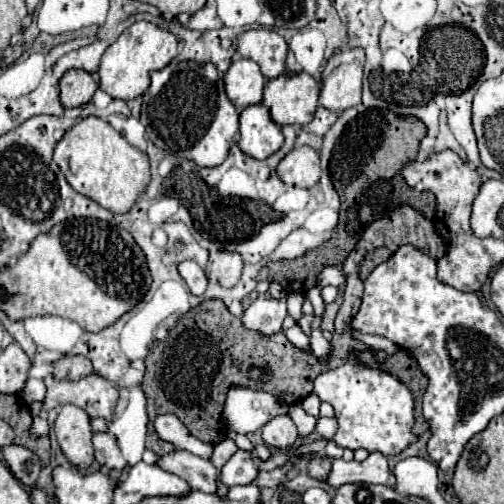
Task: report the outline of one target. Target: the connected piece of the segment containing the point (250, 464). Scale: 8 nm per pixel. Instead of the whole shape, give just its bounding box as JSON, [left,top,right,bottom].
[221,450,257,486]

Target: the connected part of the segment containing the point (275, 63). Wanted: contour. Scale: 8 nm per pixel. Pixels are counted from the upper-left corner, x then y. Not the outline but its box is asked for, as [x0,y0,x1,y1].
[237,28,287,80]

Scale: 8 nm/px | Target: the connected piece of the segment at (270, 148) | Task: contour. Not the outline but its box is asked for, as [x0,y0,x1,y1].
[239,104,283,160]

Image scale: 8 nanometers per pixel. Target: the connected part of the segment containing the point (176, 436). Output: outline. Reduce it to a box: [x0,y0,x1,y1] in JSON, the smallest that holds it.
[155,414,213,458]

